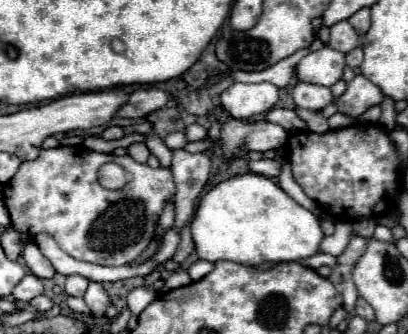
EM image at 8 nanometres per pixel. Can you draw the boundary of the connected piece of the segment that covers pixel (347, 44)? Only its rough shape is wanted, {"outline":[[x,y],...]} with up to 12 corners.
{"outline":[[348,21],[330,27],[330,43],[348,53],[360,45],[360,35]]}

